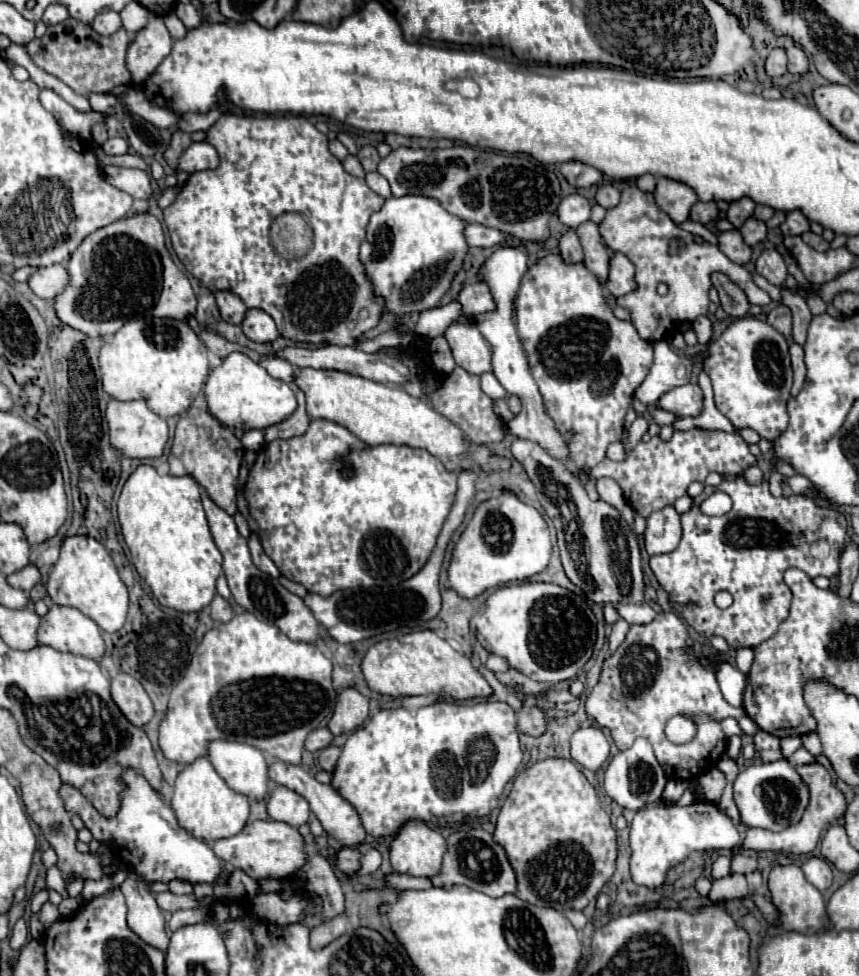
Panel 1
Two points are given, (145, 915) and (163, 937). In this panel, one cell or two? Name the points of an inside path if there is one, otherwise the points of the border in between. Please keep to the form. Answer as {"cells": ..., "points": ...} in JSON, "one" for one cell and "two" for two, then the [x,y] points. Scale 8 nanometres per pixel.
{"cells":"one","points":[[152,928]]}

